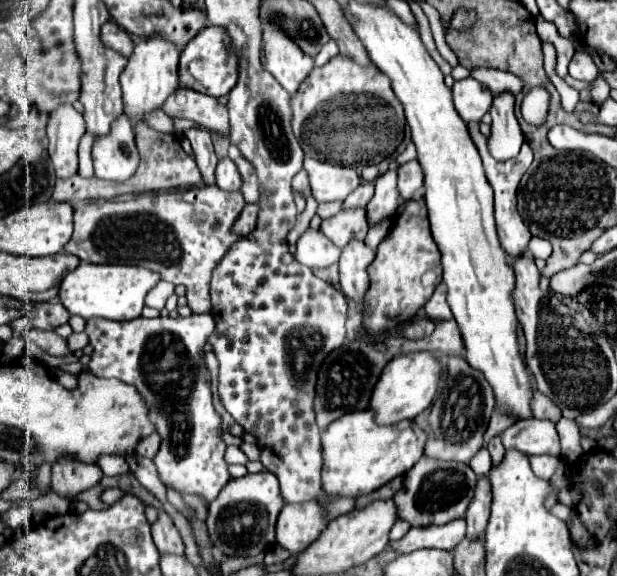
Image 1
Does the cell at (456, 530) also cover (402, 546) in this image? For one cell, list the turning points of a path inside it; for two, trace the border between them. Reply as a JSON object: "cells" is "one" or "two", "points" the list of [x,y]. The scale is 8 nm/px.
{"cells":"one","points":[[428,535]]}

